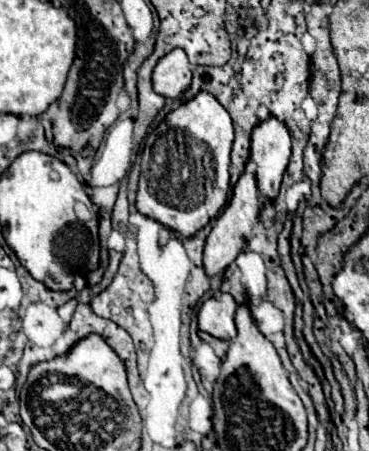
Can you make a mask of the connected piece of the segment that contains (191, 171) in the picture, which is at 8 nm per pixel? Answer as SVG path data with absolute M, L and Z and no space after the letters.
M201 91L171 111L145 139L137 211L163 223L163 227L171 227L171 231L179 231L181 237L195 235L227 203L231 145L231 117L211 93Z

